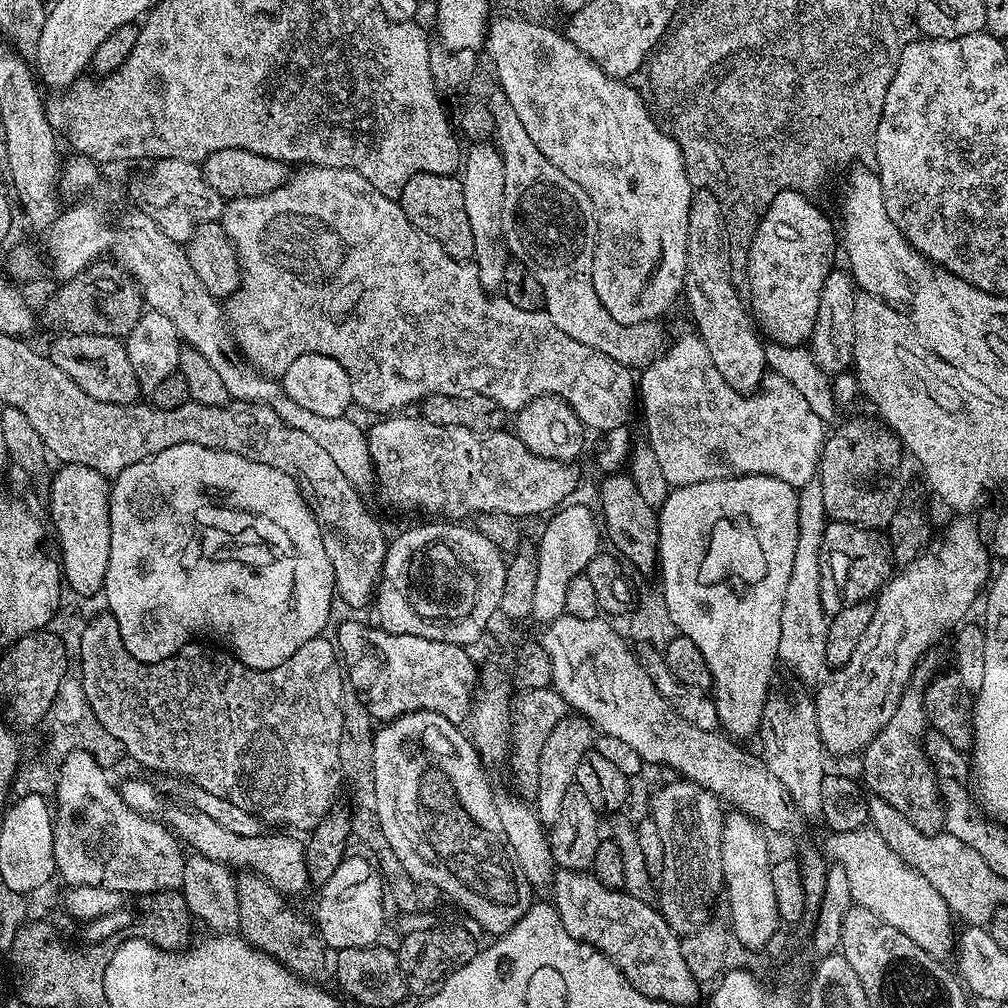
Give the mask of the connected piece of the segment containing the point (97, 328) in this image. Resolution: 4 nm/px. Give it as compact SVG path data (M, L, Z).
M101 258L86 270L63 281L59 285L61 288L44 304L42 324L48 328L60 328L56 330L68 334L93 332L99 336L127 338L130 330L138 326L140 315L146 311L144 296L135 278L119 263L109 260Z

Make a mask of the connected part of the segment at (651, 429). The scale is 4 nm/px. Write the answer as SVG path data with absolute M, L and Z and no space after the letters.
M691 335L678 337L669 348L667 345L652 363L647 364L642 369L638 376L638 404L639 407L640 404L644 407L644 428L648 431L646 444L647 447L651 448L654 458L658 458L658 466L662 468L662 478L666 478L668 485L677 488L692 483L710 482L711 479L730 479L735 476L754 474L773 476L797 490L813 483L818 476L820 455L824 449L826 439L826 431L824 432L824 428L826 428L825 421L820 420L818 414L814 414L814 410L810 410L806 398L802 398L802 394L798 394L798 390L794 390L794 386L790 386L790 382L786 382L786 378L775 374L765 375L759 389L751 394L735 392L722 378L722 374L718 374L714 362L710 362L710 354L703 342L700 341L699 335Z

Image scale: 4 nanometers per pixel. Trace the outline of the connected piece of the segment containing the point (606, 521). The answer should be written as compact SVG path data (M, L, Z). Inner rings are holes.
M608 474L603 479L604 481L600 484L600 508L598 507L598 512L602 517L602 528L606 533L607 543L609 540L617 548L615 551L629 565L631 565L630 563L633 564L631 567L635 571L641 574L647 574L651 568L653 571L658 564L659 528L657 526L657 509L646 506L646 502L642 499L642 493L638 491L638 486L634 486L631 475Z

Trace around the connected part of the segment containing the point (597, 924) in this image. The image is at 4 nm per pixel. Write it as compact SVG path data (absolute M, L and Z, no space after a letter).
M557 871L550 889L562 926L576 940L592 944L624 975L634 990L652 1000L665 1000L669 1006L692 1004L700 996L701 981L690 974L680 949L681 937L672 931L653 905L638 902L628 892L607 889L591 871Z

